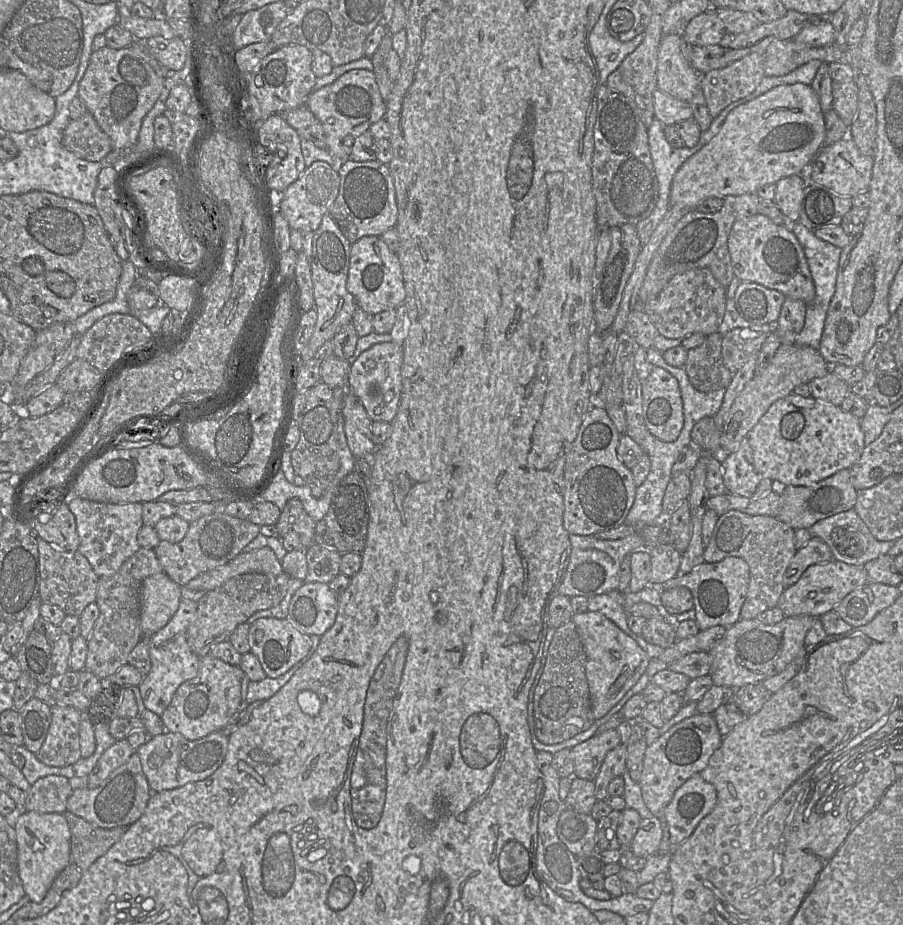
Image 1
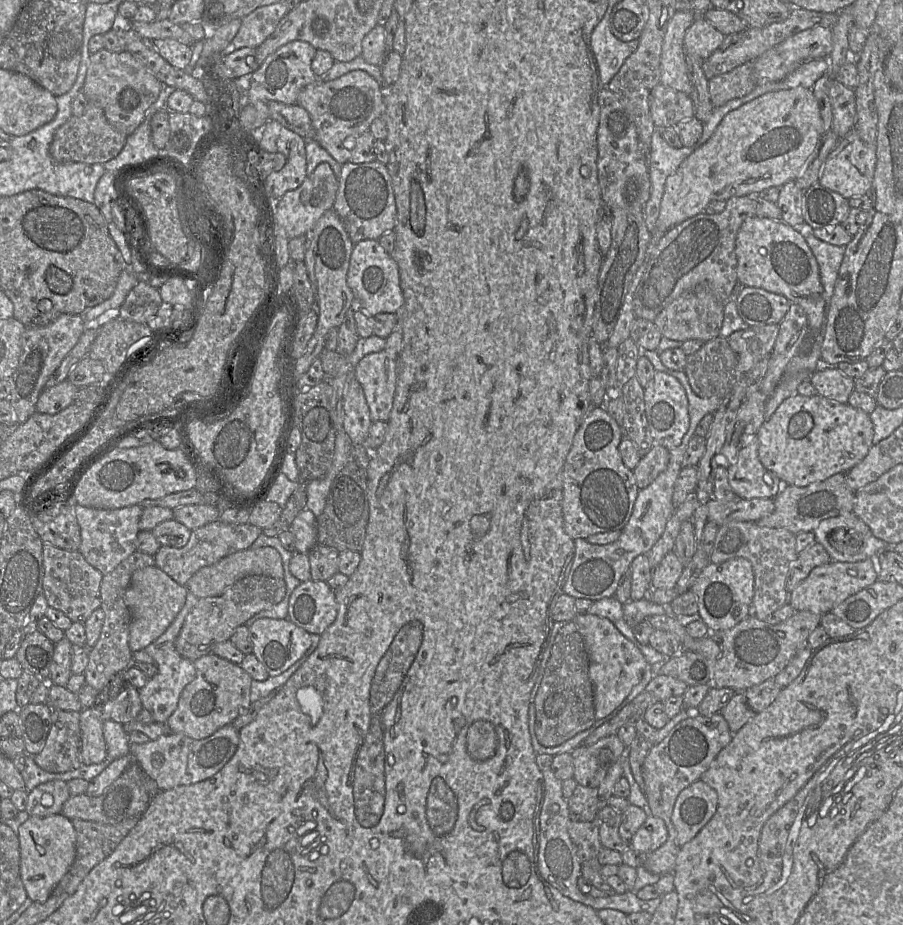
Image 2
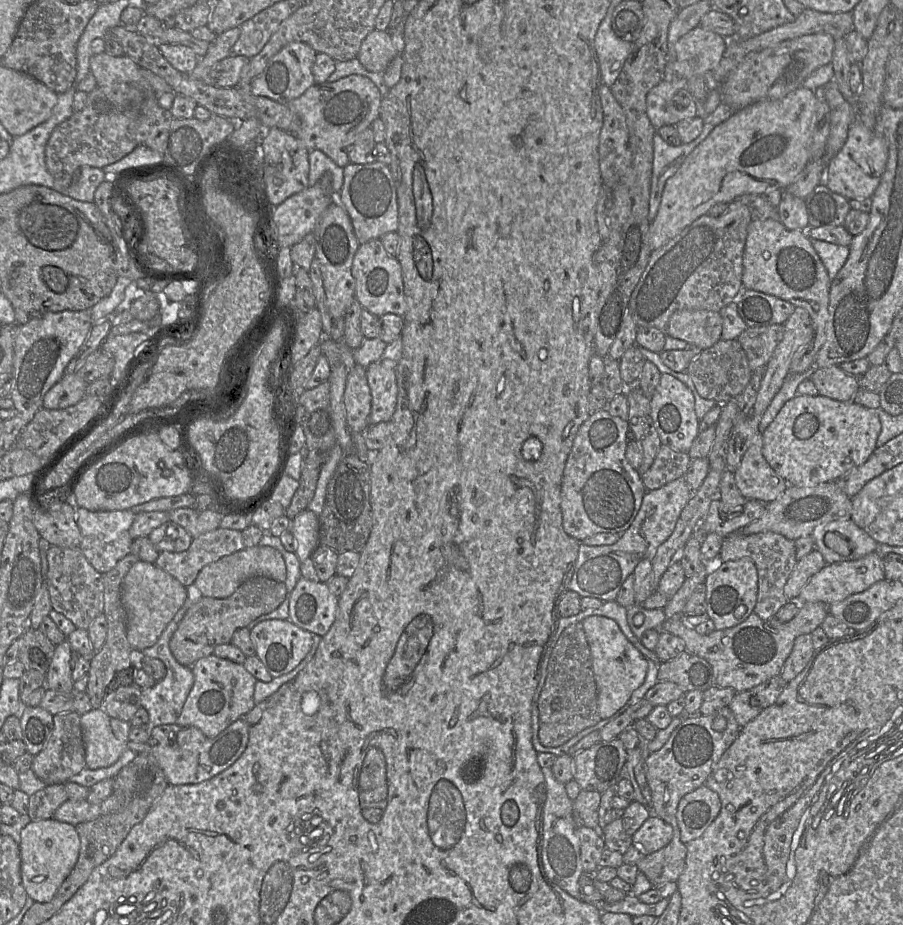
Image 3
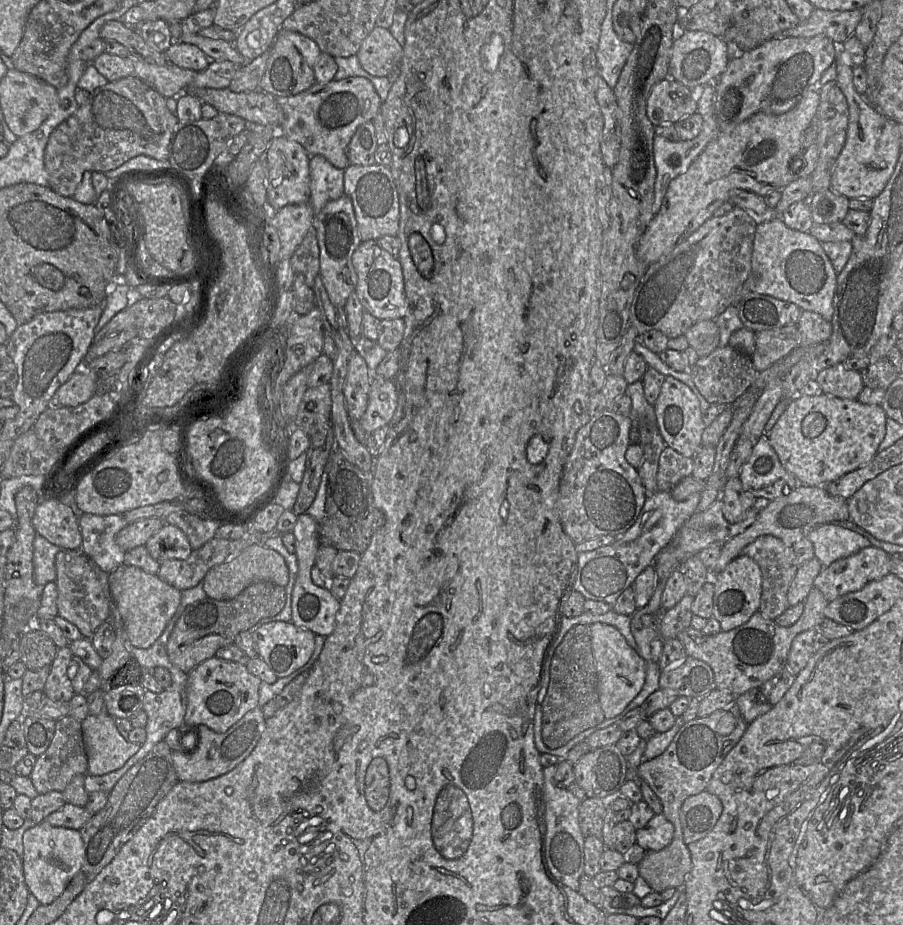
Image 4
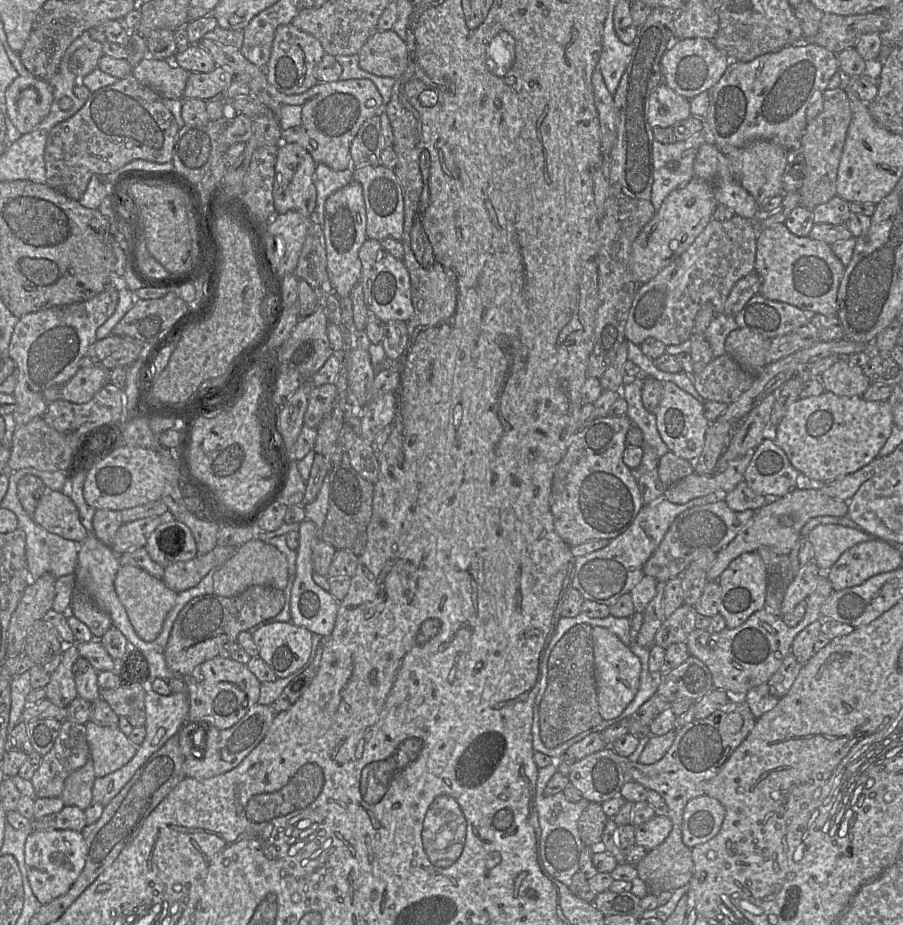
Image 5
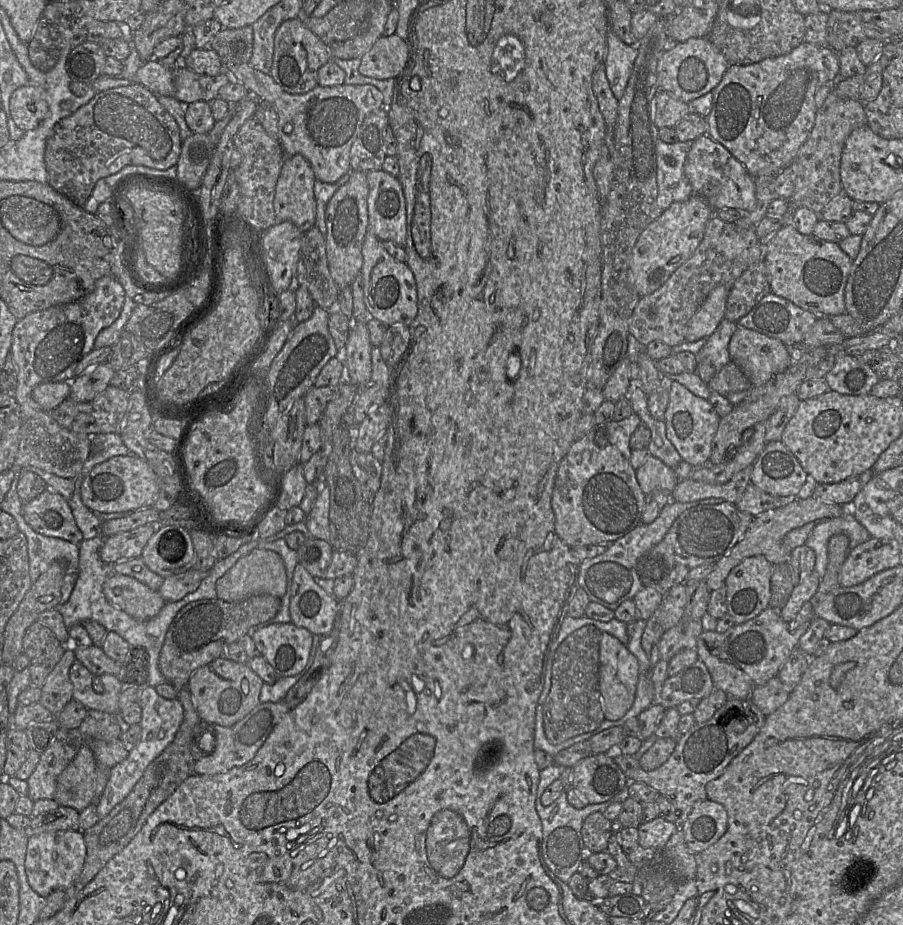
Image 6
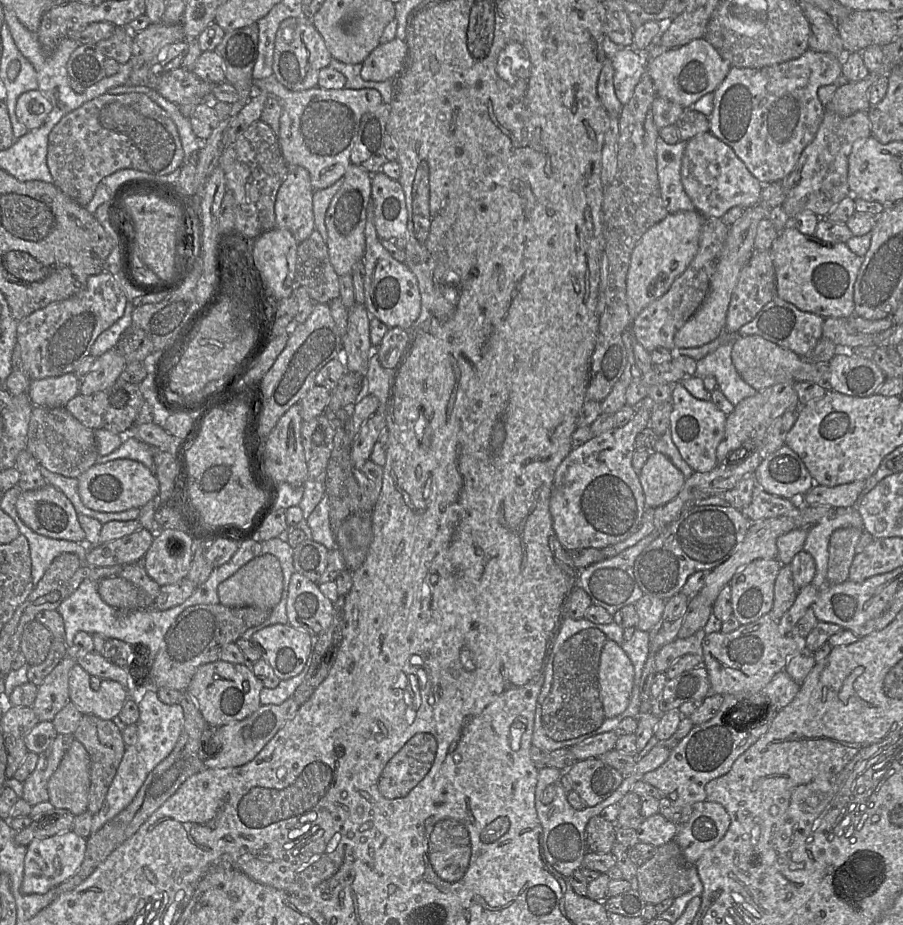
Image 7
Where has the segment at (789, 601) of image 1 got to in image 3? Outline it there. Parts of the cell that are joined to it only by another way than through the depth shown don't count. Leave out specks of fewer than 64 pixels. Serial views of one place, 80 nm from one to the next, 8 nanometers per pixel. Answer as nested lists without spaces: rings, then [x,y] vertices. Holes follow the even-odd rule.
[[[875,551],[857,560],[841,561],[833,564],[826,563],[801,589],[797,601],[800,604],[805,602],[823,602],[830,605],[842,601],[852,594],[863,592],[884,578],[883,558]]]

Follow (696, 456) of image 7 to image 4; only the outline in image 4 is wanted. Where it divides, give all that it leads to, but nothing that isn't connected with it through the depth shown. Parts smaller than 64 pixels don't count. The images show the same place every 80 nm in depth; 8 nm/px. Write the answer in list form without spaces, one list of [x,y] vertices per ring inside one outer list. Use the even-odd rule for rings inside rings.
[[[667,376],[653,406],[658,429],[666,446],[683,456],[693,458],[702,447],[702,434],[706,427],[699,400],[691,389],[681,381]]]

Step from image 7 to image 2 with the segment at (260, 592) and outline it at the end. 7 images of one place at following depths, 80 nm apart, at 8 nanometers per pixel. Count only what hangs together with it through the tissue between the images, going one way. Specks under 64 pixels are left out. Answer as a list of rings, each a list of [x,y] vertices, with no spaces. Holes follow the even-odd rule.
[[[271,546],[257,549],[249,548],[228,555],[216,563],[198,570],[187,582],[189,592],[197,598],[219,596],[236,581],[250,575],[267,575],[274,578],[284,578],[284,568],[280,553]]]

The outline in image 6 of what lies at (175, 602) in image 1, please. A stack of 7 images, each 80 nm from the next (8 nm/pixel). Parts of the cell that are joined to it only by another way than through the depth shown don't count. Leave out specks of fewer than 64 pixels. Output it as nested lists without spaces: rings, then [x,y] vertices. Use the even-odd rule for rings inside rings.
[[[111,574],[103,584],[103,592],[110,603],[141,622],[157,615],[166,604],[158,591],[124,574]]]

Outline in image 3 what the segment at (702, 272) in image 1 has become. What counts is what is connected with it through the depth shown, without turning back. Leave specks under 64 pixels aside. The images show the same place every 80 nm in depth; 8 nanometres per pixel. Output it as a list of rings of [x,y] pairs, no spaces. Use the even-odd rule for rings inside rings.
[[[683,309],[673,313],[665,333],[704,350],[721,340],[722,326],[719,312]]]

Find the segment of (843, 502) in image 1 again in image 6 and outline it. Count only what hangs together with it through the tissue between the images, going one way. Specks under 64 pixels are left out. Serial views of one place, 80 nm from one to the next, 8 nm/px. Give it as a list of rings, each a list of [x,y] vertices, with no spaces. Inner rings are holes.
[[[811,496],[806,499],[789,498],[785,505],[761,513],[754,517],[744,536],[731,552],[713,566],[711,573],[706,578],[708,589],[713,591],[725,585],[725,579],[730,571],[747,557],[763,555],[773,565],[787,563],[790,553],[783,546],[783,539],[787,533],[813,521],[842,516],[846,511],[848,510],[845,506],[825,502]]]

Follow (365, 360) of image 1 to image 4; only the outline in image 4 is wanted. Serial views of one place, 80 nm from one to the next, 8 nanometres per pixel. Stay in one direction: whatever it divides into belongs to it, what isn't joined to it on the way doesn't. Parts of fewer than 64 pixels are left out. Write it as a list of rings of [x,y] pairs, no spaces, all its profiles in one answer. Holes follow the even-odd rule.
[[[372,377],[368,404],[360,419],[364,431],[371,434],[388,425],[397,407],[397,386],[394,380]]]

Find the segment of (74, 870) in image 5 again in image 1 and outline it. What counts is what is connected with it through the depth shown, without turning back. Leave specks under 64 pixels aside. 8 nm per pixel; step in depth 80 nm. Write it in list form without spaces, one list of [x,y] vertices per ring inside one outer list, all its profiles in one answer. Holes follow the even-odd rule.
[[[25,811],[14,827],[17,843],[18,874],[25,895],[34,903],[41,902],[55,878],[65,869],[70,860],[71,834],[68,822],[62,813]]]

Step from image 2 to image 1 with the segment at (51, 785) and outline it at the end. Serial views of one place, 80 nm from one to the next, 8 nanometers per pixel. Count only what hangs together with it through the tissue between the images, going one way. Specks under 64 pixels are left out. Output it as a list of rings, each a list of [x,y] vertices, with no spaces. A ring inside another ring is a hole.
[[[48,775],[31,784],[24,807],[26,811],[64,814],[72,791],[69,779],[61,775]]]

